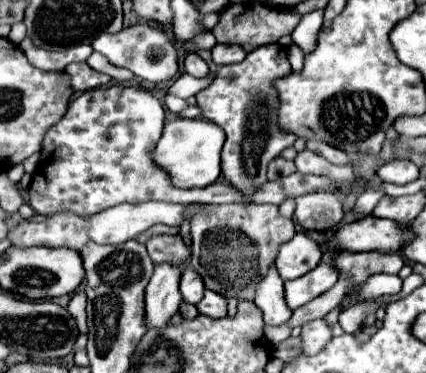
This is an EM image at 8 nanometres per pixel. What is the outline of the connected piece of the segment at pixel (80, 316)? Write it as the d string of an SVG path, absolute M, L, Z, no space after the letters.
M78 291L78 293L70 299L68 311L76 317L80 333L86 333L88 329L86 329L86 293L84 293L84 291Z

